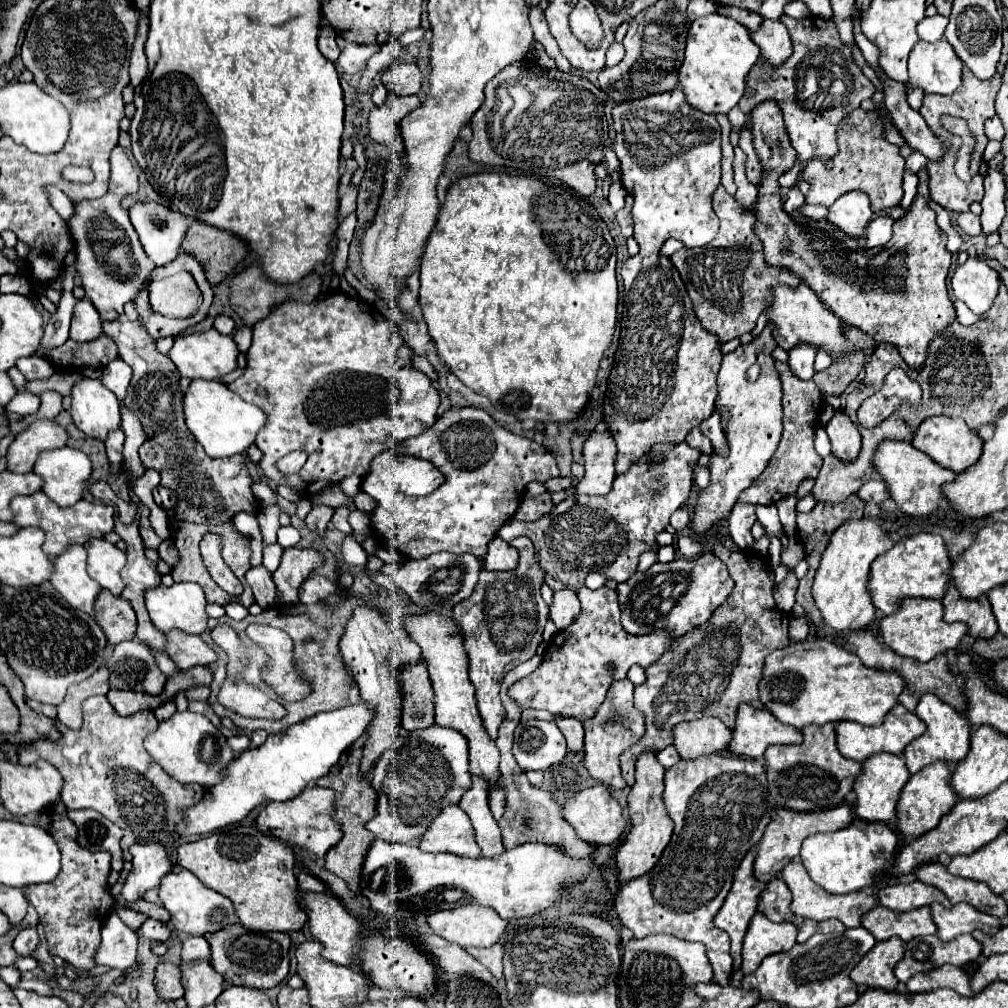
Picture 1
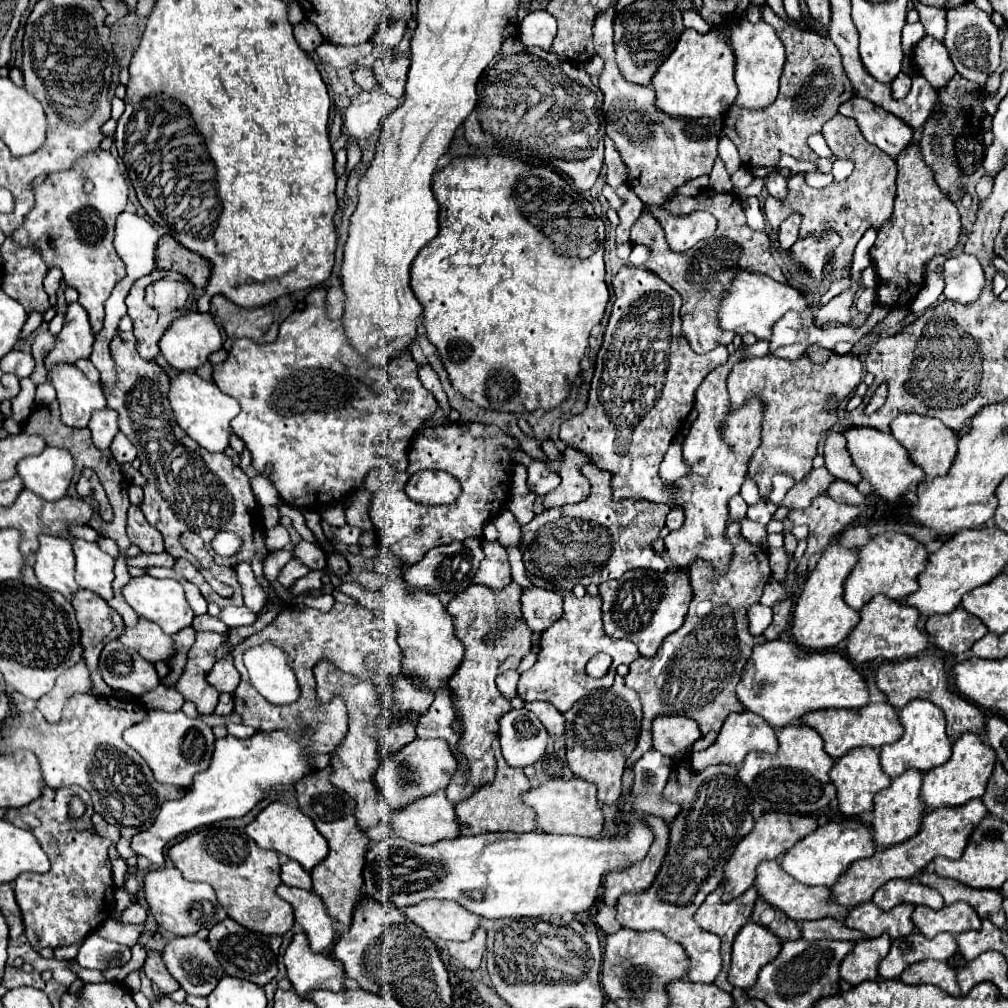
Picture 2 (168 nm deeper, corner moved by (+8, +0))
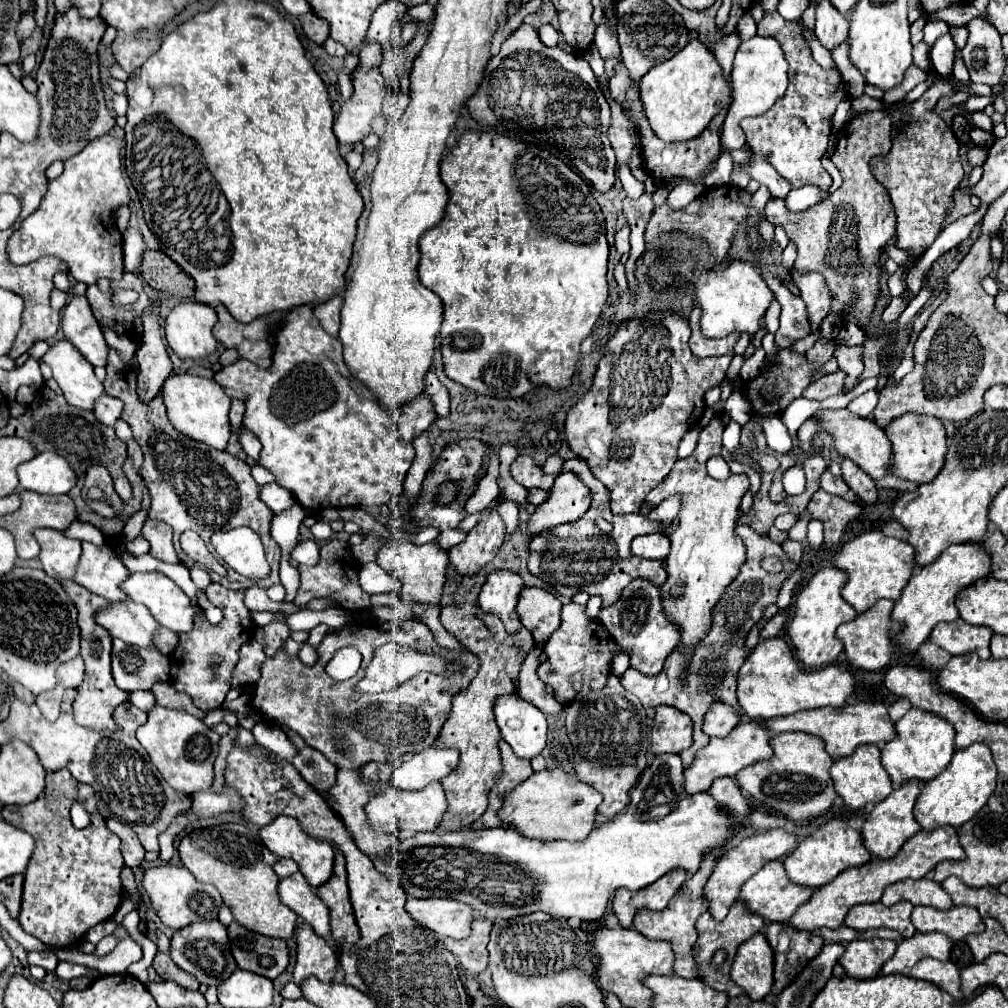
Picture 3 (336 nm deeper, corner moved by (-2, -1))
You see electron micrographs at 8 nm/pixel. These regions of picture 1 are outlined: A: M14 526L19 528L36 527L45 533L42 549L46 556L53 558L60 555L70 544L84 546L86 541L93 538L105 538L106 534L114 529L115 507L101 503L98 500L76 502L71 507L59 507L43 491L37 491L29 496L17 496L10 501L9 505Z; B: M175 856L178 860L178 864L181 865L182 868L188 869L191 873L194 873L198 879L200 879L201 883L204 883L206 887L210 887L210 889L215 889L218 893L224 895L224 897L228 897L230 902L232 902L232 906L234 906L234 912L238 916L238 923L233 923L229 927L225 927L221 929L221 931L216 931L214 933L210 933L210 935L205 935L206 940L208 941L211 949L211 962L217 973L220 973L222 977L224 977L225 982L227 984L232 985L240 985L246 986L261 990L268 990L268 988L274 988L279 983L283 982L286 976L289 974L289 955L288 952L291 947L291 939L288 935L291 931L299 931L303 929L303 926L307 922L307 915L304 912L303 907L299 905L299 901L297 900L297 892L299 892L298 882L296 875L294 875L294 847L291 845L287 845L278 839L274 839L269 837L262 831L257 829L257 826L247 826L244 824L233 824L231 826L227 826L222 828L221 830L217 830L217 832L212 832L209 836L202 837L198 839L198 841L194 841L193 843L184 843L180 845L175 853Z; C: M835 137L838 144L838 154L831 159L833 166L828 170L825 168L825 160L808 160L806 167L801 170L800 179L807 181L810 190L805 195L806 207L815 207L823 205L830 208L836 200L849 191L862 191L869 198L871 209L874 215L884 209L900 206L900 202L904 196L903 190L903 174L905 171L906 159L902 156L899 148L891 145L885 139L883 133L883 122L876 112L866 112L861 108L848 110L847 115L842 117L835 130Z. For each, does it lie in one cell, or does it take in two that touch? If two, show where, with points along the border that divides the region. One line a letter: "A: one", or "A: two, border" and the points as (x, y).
A: one
B: two, border (238, 922), (253, 931), (283, 931), (288, 933)
C: one

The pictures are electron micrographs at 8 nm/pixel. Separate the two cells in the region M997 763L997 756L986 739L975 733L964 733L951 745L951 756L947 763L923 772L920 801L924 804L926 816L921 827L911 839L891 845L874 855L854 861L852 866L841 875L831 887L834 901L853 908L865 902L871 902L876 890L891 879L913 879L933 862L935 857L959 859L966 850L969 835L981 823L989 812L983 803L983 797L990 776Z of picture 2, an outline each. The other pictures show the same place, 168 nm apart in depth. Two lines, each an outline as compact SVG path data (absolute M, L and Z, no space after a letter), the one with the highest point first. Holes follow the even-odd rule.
M964 733L951 745L951 756L947 763L934 767L934 770L923 772L923 782L920 792L920 801L924 804L925 812L939 810L944 807L965 806L974 798L983 797L990 776L997 763L997 756L986 739L975 733Z
M974 798L965 806L953 809L940 808L926 812L921 827L911 839L891 845L883 851L875 851L874 855L854 861L852 866L841 875L837 883L831 887L834 901L853 908L865 902L871 902L876 890L891 879L913 879L933 862L935 857L943 856L949 859L959 859L966 850L969 835L981 823L989 812L982 798Z

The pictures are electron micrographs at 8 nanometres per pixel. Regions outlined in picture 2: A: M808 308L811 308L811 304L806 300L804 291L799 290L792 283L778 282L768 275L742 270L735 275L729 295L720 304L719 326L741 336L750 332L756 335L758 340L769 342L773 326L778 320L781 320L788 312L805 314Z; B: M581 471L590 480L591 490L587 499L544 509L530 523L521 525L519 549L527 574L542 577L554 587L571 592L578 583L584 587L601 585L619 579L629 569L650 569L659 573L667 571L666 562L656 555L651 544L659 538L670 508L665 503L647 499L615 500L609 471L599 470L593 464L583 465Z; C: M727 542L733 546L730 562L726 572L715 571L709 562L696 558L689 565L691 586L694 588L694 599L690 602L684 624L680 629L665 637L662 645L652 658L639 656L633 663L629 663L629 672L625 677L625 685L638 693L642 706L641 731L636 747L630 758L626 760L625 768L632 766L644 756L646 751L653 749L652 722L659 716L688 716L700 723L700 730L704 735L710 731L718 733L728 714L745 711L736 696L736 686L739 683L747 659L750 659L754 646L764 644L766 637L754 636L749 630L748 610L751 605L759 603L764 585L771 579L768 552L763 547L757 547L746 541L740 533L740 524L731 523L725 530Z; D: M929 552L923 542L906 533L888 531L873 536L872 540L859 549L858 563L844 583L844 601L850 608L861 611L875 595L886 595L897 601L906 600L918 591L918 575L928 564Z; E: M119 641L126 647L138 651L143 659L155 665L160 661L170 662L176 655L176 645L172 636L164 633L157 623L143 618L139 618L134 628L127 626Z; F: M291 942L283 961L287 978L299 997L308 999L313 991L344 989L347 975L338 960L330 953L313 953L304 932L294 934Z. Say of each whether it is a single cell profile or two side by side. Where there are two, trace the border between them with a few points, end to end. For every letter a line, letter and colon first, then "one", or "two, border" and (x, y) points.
A: one
B: one
C: one
D: one
E: one
F: one

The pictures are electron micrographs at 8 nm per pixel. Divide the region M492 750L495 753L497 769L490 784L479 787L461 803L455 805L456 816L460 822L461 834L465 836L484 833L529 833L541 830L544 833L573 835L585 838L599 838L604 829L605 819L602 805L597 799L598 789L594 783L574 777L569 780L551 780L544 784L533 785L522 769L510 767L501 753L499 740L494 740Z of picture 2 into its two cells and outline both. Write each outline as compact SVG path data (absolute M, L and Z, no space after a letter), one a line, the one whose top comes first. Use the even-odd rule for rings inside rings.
M494 740L492 750L495 753L497 769L490 784L479 787L461 803L455 805L456 816L460 822L461 834L465 836L483 835L484 833L529 833L539 830L535 811L523 803L522 795L533 790L522 769L510 767L501 753L499 740Z
M574 777L569 780L551 780L534 785L533 790L522 795L523 803L535 811L539 830L557 835L573 835L599 838L605 819L602 805L597 799L598 789L594 783Z

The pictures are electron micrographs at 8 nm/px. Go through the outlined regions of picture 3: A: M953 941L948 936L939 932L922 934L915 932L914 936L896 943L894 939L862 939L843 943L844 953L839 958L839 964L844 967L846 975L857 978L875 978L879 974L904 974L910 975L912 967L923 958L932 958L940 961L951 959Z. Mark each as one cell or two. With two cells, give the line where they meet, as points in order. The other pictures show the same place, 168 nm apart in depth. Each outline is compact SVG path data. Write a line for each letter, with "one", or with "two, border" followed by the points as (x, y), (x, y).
A: two, border (897, 943), (895, 951), (881, 967), (881, 973)

